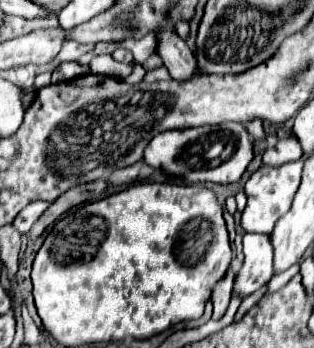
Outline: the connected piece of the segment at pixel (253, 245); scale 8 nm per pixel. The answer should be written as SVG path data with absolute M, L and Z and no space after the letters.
M245 234L243 254L245 260L239 274L235 276L235 288L233 288L233 292L241 300L263 288L273 276L273 248L269 236Z

